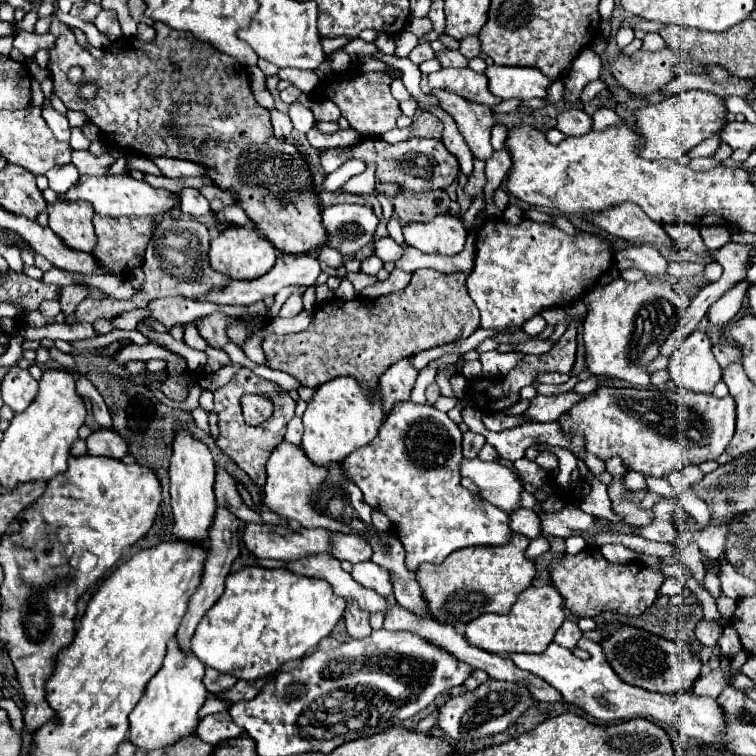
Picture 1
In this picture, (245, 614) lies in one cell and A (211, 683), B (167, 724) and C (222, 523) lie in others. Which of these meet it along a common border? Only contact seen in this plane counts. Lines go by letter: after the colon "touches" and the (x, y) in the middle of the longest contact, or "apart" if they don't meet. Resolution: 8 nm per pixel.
A: touches (222, 672)
B: touches (198, 658)
C: touches (208, 610)

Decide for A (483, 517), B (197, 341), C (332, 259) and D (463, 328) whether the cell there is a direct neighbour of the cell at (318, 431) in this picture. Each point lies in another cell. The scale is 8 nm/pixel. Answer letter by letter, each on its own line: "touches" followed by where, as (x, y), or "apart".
A: touches (369, 442)
B: apart
C: apart
D: touches (341, 376)

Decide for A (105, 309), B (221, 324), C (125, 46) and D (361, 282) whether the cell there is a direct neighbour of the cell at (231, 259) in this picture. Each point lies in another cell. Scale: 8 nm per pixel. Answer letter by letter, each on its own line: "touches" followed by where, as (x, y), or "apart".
A: touches (210, 263)
B: apart
C: touches (273, 245)
D: apart

